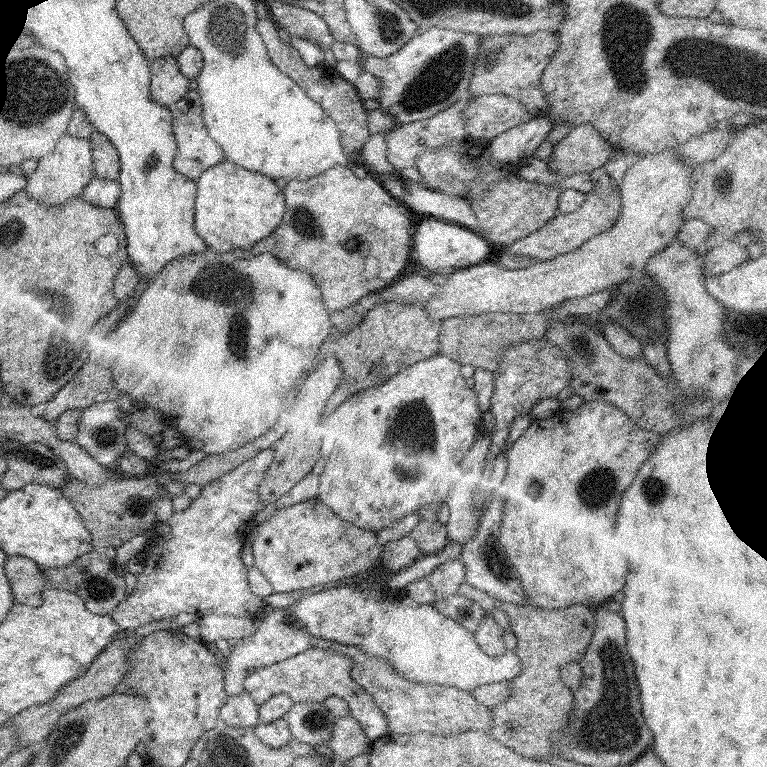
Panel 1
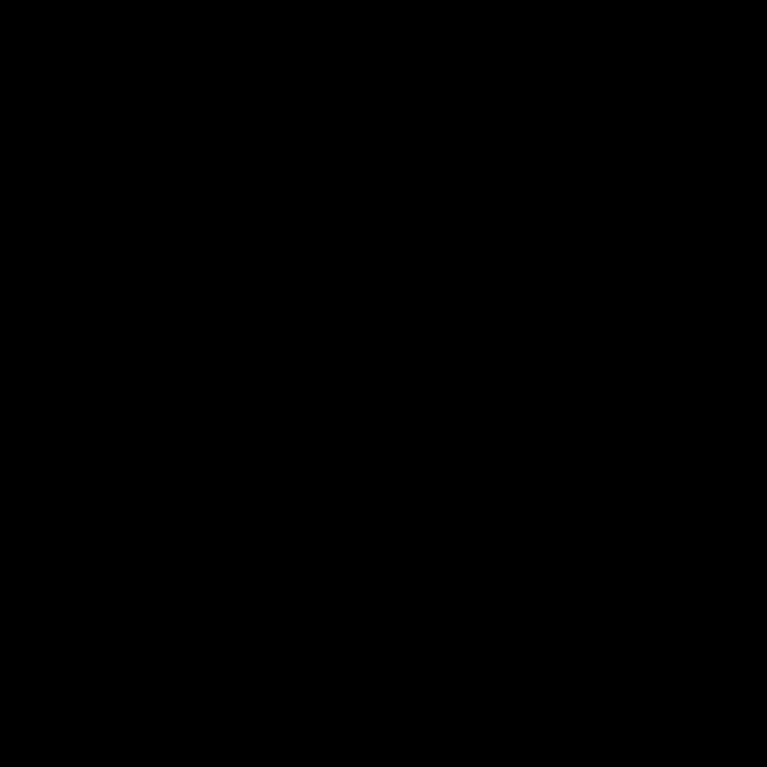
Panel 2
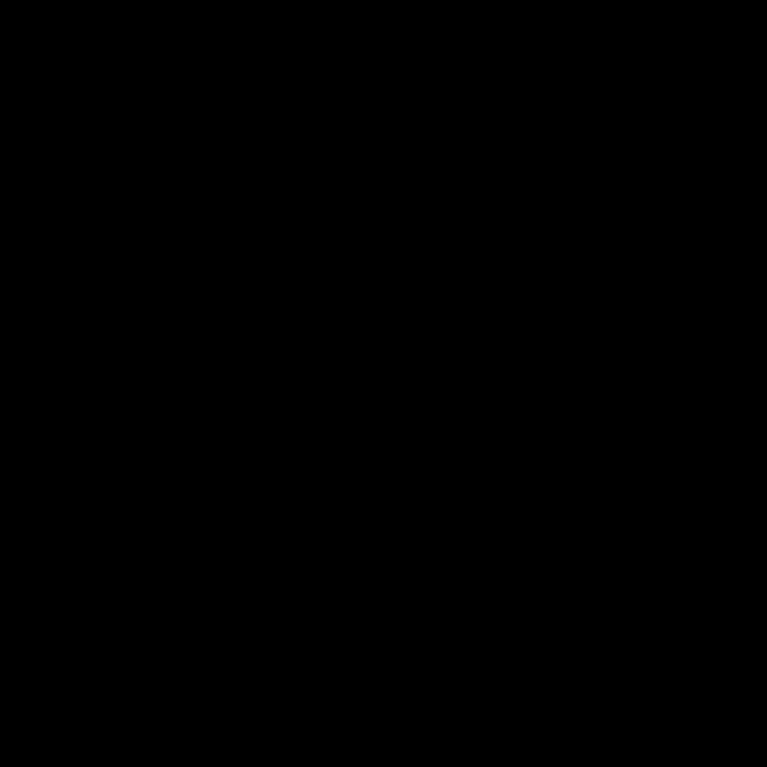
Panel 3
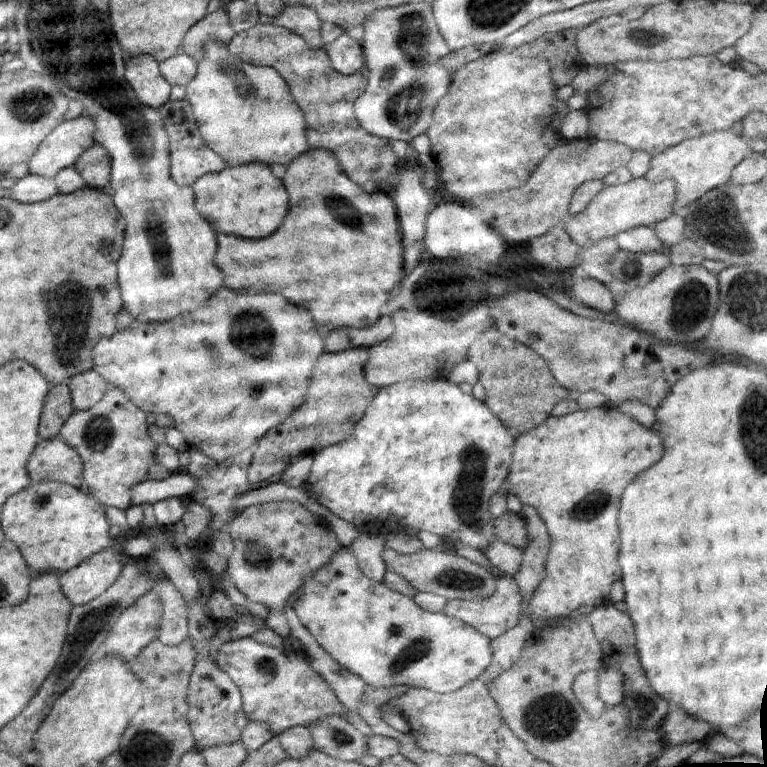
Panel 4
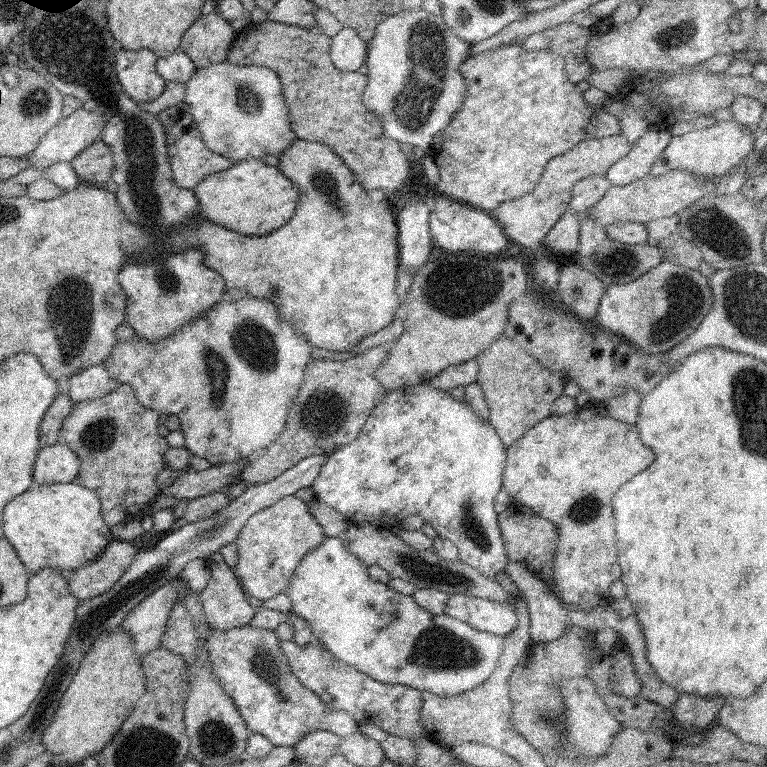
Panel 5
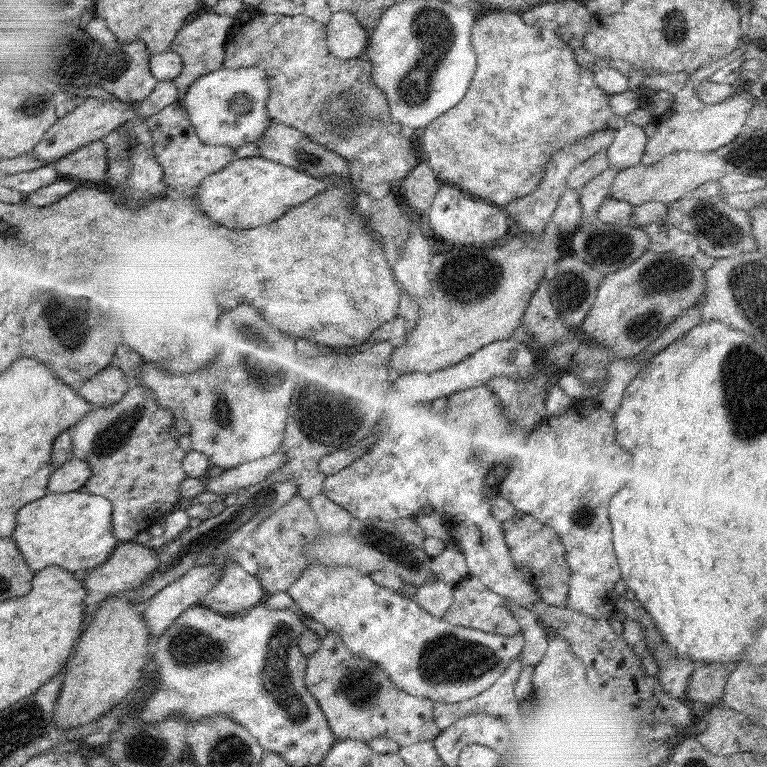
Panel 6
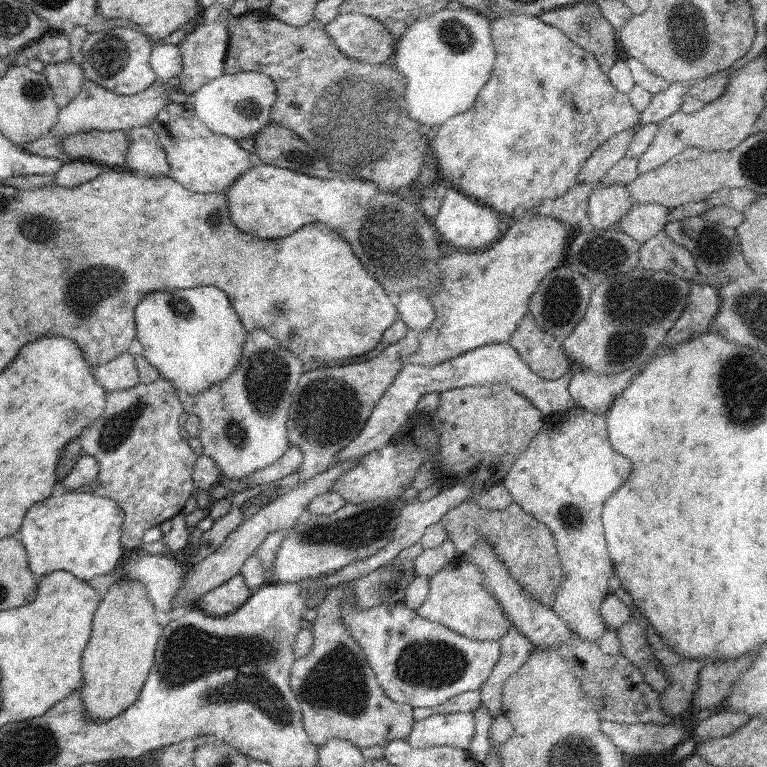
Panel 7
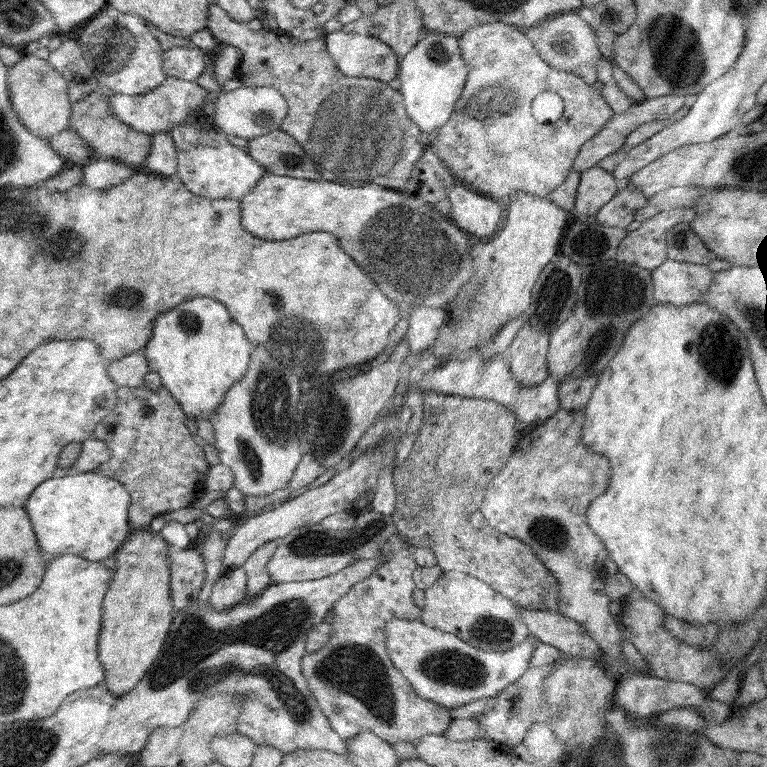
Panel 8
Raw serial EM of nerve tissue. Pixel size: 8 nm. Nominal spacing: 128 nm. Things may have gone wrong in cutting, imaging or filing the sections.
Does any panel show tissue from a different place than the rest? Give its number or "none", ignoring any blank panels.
none

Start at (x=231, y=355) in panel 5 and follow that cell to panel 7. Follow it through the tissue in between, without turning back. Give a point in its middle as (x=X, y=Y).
(x=243, y=424)

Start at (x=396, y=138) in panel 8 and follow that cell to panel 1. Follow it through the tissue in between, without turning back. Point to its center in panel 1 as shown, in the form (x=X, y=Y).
(x=341, y=103)

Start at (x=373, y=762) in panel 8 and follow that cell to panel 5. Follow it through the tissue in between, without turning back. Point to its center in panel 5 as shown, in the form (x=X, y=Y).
(x=319, y=747)

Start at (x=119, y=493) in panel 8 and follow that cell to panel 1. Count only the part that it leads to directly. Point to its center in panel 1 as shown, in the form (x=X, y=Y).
(x=39, y=524)

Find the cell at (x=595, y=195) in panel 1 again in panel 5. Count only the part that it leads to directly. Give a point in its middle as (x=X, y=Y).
(x=648, y=199)

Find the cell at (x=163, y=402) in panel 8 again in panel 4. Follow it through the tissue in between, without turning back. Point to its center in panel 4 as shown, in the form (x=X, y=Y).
(x=112, y=438)

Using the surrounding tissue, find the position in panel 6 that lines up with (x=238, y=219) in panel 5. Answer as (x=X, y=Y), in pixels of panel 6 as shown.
(x=225, y=215)

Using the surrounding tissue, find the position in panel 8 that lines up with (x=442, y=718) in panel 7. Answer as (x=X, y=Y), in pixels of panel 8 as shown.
(x=477, y=722)

